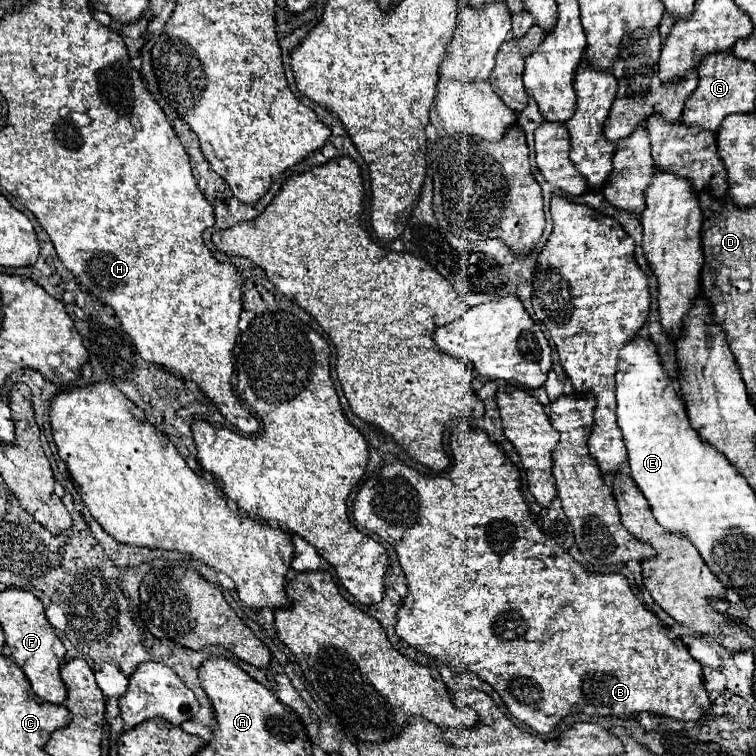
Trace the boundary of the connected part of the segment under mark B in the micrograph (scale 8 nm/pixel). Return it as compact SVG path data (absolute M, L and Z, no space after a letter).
M469 429L457 435L451 435L451 455L455 457L455 467L445 477L423 475L413 471L401 461L391 461L389 465L377 469L361 485L355 497L355 505L353 505L355 521L395 549L409 585L409 595L403 599L403 605L397 611L397 619L399 619L395 625L397 635L403 641L407 641L409 647L425 653L429 659L435 659L453 671L459 671L459 669L473 671L479 679L489 683L501 695L501 699L505 701L513 717L529 725L539 735L549 735L571 713L585 713L585 715L597 715L597 717L623 717L623 719L635 719L639 713L651 713L651 715L665 715L681 721L699 721L705 715L705 711L711 709L711 701L703 683L701 663L689 655L687 647L681 641L677 643L669 627L665 627L651 611L647 611L639 603L627 579L619 573L597 575L583 569L567 551L563 551L551 537L547 537L535 525L535 521L529 515L529 507L521 495L519 471L487 439L487 435L481 429Z

